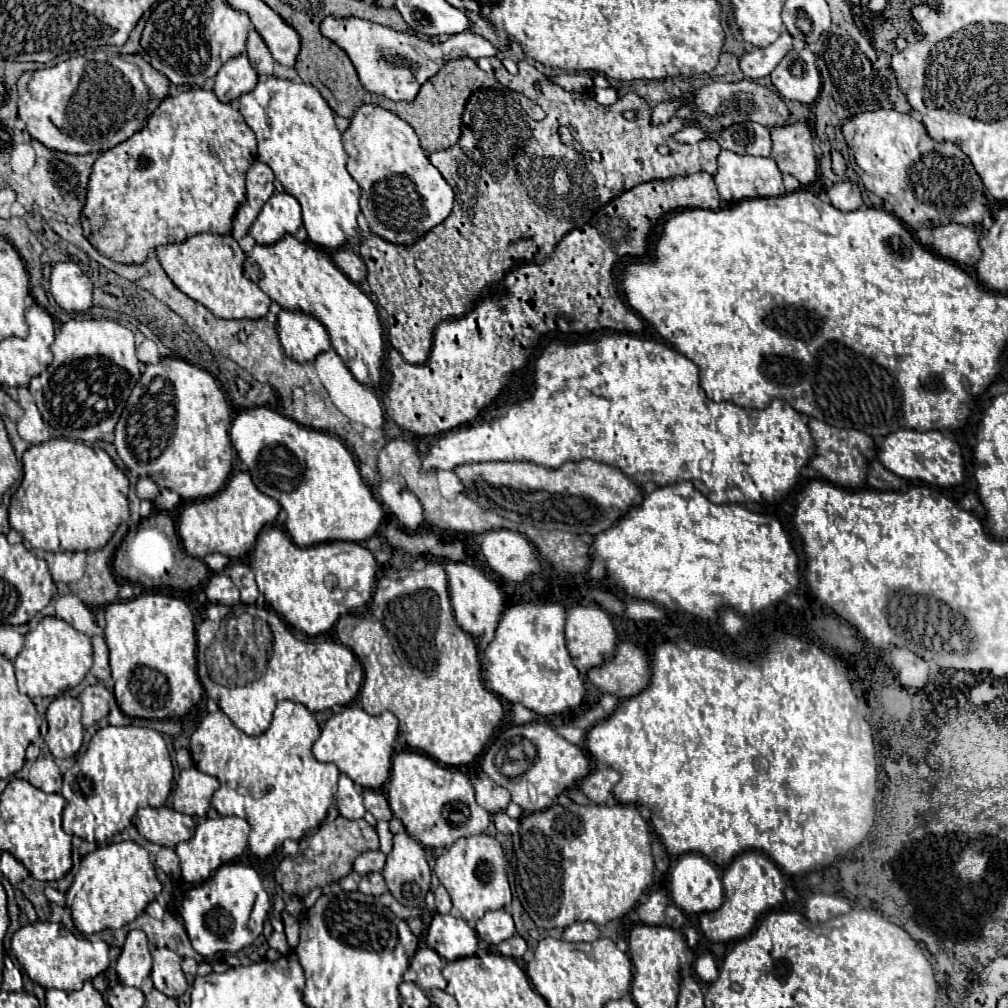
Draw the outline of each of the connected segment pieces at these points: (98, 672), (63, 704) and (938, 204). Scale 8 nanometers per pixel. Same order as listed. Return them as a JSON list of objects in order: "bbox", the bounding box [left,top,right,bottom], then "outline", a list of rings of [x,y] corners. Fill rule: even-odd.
[{"bbox":[90,636,110,682],"outline":[[[94,636],[92,644],[94,644],[94,664],[90,668],[90,674],[106,682],[110,680],[110,664],[108,664],[108,648],[104,642],[104,636]]]},{"bbox":[41,696,82,758],"outline":[[[58,696],[46,710],[47,724],[41,726],[41,736],[54,758],[70,758],[82,746],[82,705],[78,698]]]},{"bbox":[842,108,988,230],"outline":[[[878,108],[874,112],[858,112],[842,126],[846,144],[860,168],[866,190],[894,206],[894,214],[912,230],[926,224],[966,224],[976,226],[988,214],[982,204],[982,180],[974,172],[968,156],[956,144],[940,144],[932,140],[922,122],[910,114]],[[926,156],[934,162],[922,162]]]}]

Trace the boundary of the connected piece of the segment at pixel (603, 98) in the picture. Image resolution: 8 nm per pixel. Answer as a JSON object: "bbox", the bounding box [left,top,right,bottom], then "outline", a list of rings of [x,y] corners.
{"bbox":[594,88,618,104],"outline":[[[594,88],[594,98],[600,102],[600,104],[614,104],[614,100],[618,98],[618,92],[616,88]]]}

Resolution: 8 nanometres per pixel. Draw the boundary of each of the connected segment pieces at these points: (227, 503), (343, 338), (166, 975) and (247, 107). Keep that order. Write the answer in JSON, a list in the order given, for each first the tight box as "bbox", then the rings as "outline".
[{"bbox":[178,472,280,558],"outline":[[[238,472],[230,478],[226,488],[210,498],[190,502],[178,522],[178,534],[182,538],[184,550],[194,558],[204,558],[210,552],[220,552],[230,558],[240,558],[248,554],[254,546],[258,532],[272,524],[280,512],[278,500],[262,494],[248,472]]]},{"bbox":[244,234,384,386],"outline":[[[286,234],[270,246],[254,244],[244,260],[244,276],[282,308],[302,310],[318,318],[330,334],[332,348],[342,356],[358,382],[374,386],[382,380],[384,340],[376,306],[360,286],[338,270],[314,244],[298,242],[292,234]]]},{"bbox":[150,948,188,998],"outline":[[[156,948],[152,952],[152,958],[154,958],[154,966],[150,978],[154,982],[154,988],[172,998],[182,996],[188,988],[188,982],[180,968],[182,958],[168,948]]]},{"bbox":[238,76,360,248],"outline":[[[278,76],[260,78],[256,88],[252,92],[242,94],[238,100],[240,100],[240,114],[244,116],[244,122],[256,134],[258,160],[262,160],[272,168],[278,182],[278,190],[292,194],[300,202],[308,238],[322,248],[344,246],[358,230],[356,216],[360,214],[360,206],[358,206],[360,188],[346,170],[348,154],[342,148],[340,130],[336,128],[334,112],[330,110],[328,102],[312,84],[292,82]]]}]

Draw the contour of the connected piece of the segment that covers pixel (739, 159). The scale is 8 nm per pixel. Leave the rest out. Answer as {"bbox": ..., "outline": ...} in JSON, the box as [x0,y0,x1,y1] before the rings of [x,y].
{"bbox":[714,150,786,202],"outline":[[[720,150],[720,154],[718,154],[718,170],[714,174],[714,184],[718,188],[720,200],[726,200],[726,202],[786,194],[786,188],[782,182],[782,172],[778,170],[774,158],[756,158],[750,154],[736,154],[730,150]]]}

